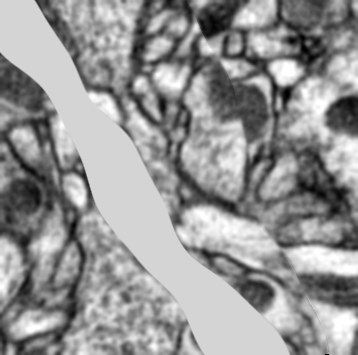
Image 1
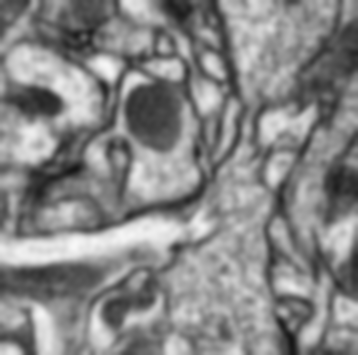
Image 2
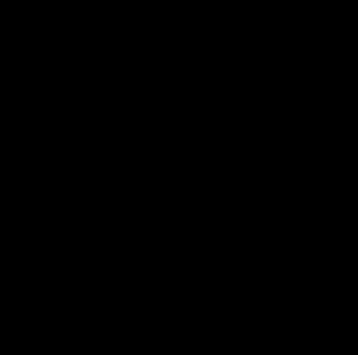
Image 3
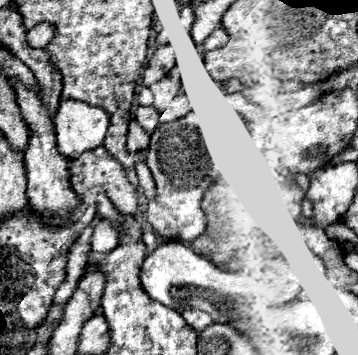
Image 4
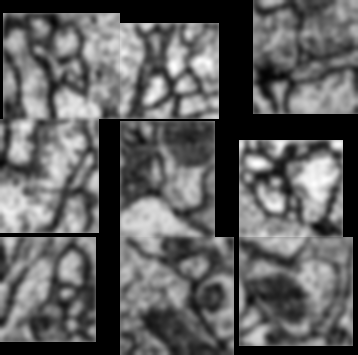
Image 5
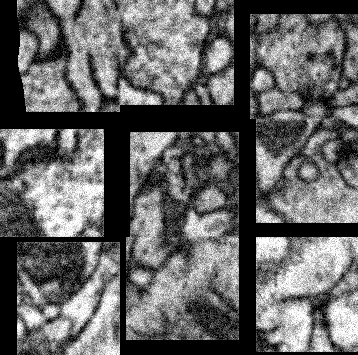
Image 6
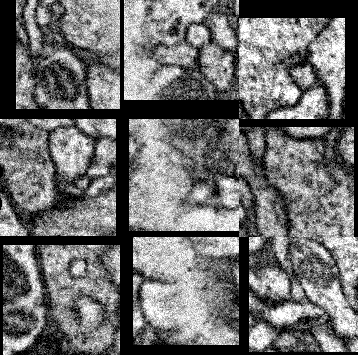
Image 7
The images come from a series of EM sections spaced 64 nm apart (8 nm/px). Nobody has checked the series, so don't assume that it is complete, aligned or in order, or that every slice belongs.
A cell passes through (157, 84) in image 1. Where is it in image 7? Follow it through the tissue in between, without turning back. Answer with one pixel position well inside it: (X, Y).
(217, 65)

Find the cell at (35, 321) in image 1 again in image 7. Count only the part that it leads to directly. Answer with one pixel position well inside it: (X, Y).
(271, 282)

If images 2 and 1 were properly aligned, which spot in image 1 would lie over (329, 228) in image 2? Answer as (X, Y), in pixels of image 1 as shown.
(23, 252)

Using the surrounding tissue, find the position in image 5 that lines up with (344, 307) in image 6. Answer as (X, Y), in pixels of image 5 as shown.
(292, 284)

